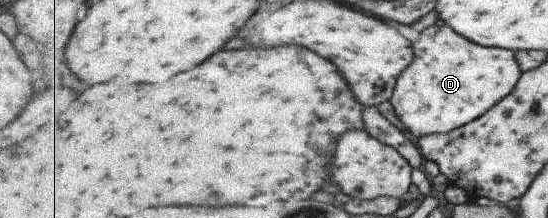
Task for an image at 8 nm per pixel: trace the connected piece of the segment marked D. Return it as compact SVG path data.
M448 24L428 26L420 33L413 47L414 61L400 75L390 103L395 115L398 115L398 119L404 123L406 129L419 139L434 133L450 133L482 117L514 91L524 72L518 59L514 57L514 51L488 49L480 44L476 45L474 41L462 37Z

